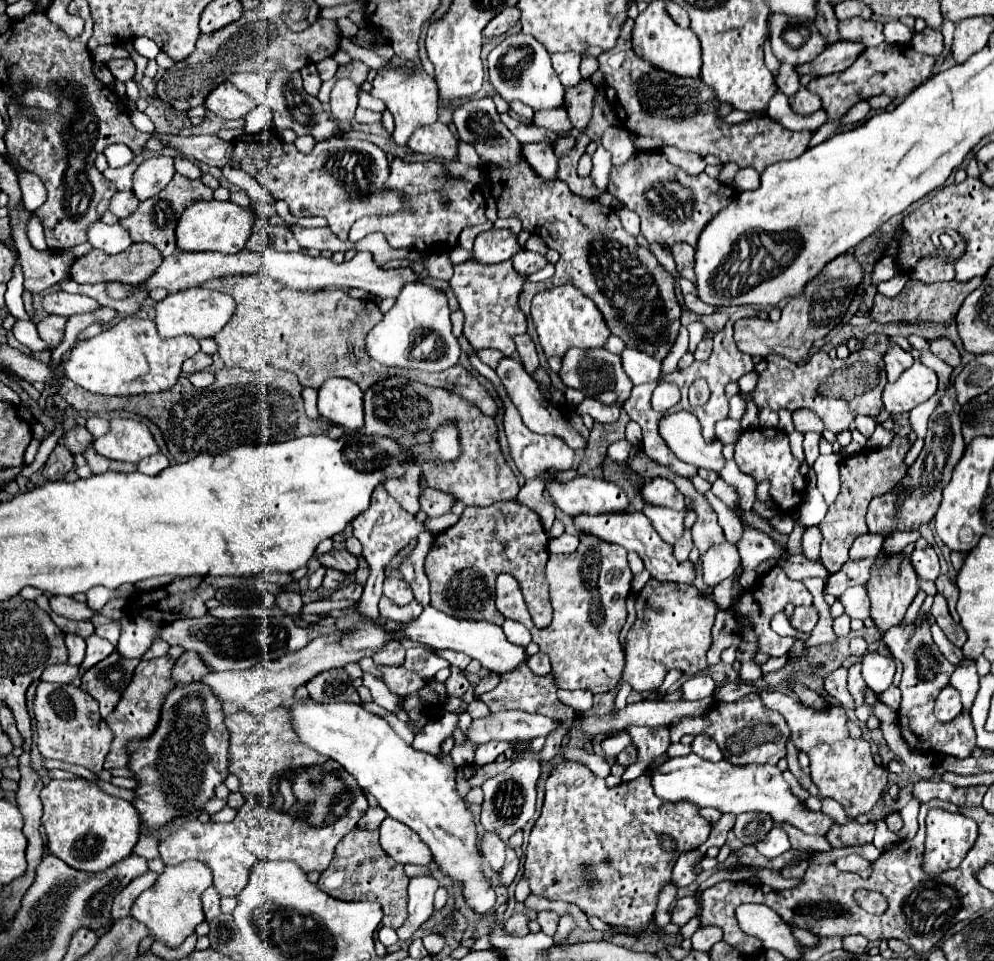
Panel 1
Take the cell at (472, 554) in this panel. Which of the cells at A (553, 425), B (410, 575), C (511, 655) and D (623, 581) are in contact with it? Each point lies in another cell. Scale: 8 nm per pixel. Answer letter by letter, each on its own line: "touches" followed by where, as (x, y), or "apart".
A: apart
B: touches (425, 572)
C: touches (463, 618)
D: touches (524, 597)

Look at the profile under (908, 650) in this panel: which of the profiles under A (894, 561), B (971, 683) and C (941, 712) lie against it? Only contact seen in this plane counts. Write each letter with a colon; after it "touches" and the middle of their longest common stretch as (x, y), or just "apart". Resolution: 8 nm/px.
A: touches (890, 627)
B: touches (951, 674)
C: touches (934, 708)

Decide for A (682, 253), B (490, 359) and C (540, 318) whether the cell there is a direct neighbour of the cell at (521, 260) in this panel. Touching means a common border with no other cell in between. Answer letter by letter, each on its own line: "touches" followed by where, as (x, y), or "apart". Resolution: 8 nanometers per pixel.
A: apart
B: apart
C: apart

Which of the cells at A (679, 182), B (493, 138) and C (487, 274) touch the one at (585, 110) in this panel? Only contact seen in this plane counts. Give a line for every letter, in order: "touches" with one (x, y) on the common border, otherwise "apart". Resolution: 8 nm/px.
A: apart
B: apart
C: apart

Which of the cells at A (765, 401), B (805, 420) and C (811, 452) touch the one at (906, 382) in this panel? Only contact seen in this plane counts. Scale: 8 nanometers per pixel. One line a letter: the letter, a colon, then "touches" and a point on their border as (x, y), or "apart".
A: touches (881, 395)
B: apart
C: apart

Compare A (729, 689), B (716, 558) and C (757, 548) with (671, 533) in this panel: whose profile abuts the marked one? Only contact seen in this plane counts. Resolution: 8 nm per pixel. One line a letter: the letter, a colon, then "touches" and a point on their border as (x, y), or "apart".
A: apart
B: apart
C: apart

